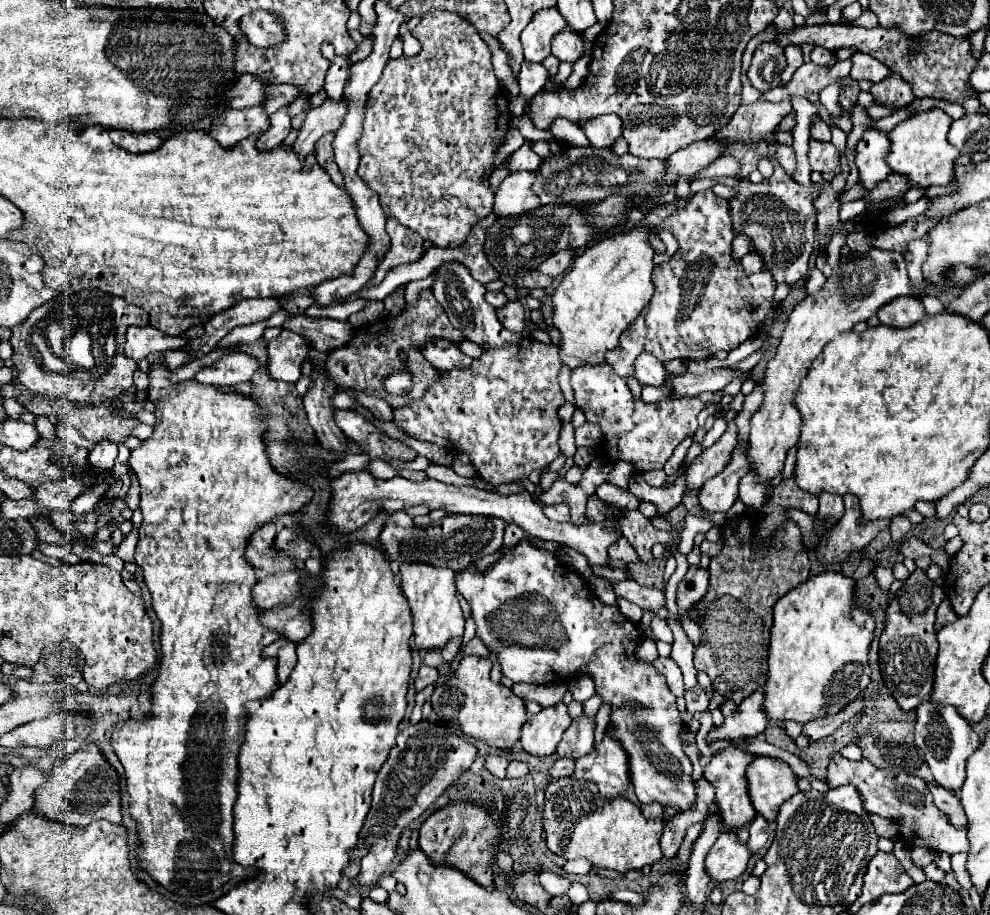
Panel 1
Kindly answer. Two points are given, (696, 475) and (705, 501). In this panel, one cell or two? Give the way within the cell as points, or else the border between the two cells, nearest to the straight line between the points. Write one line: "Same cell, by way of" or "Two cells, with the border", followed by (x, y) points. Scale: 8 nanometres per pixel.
Two cells, with the border (700, 490), (704, 483), (708, 482), (708, 479), (712, 479), (712, 477), (724, 471), (732, 458), (732, 453), (737, 444)

